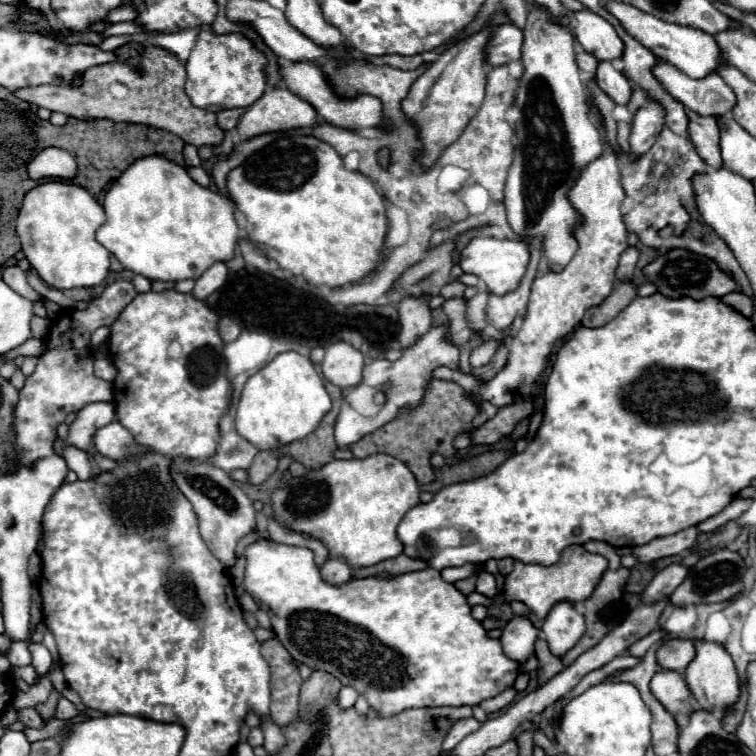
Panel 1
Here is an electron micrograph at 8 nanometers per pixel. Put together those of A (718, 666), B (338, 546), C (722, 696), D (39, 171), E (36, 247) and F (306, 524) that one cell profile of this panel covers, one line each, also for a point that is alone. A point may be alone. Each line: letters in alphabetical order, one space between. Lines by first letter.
A C
B F
D
E

